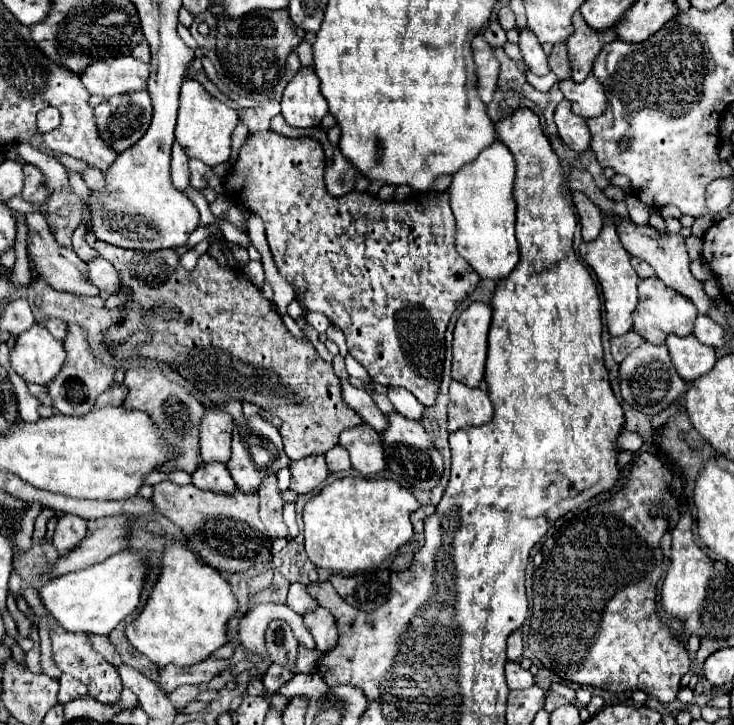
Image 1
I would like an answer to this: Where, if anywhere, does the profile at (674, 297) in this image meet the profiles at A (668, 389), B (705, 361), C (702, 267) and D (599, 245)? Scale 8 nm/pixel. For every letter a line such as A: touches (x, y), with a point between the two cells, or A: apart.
A: touches (654, 342)
B: touches (677, 335)
C: apart
D: touches (636, 304)

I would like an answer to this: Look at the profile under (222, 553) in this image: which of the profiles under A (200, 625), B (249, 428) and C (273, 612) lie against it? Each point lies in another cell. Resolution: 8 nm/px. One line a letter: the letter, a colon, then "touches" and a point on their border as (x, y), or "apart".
A: touches (208, 564)
B: touches (245, 491)
C: apart

